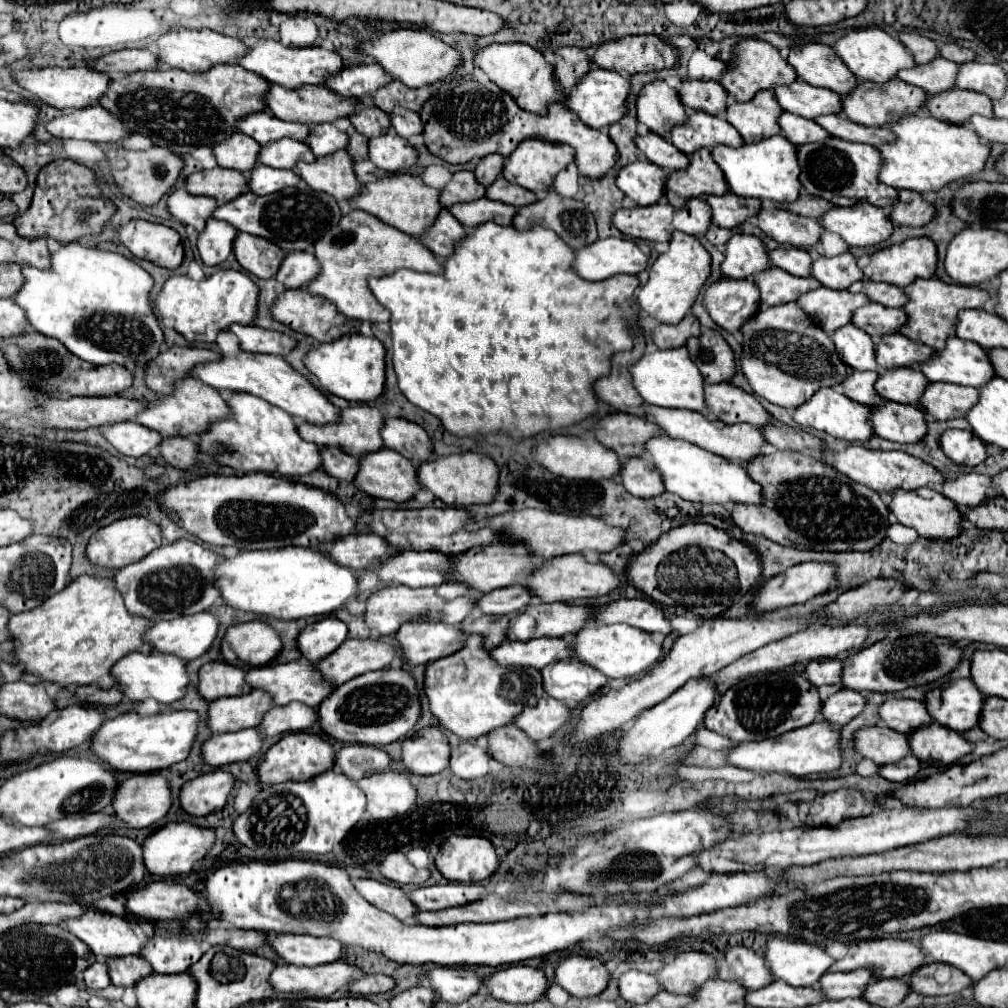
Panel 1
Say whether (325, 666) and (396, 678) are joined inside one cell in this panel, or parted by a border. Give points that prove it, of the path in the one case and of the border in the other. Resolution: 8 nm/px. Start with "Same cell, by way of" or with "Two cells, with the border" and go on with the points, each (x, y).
Two cells, with the border (334, 690), (343, 685), (343, 683), (363, 675), (363, 673), (381, 669), (385, 670), (393, 666)

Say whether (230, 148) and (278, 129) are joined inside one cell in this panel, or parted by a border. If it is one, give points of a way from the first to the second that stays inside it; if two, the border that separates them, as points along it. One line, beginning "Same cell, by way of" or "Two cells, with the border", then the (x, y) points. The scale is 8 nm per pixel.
Two cells, with the border (238, 132), (243, 132), (245, 133), (245, 135), (249, 135), (249, 137), (256, 139), (257, 143), (260, 143), (262, 146)

